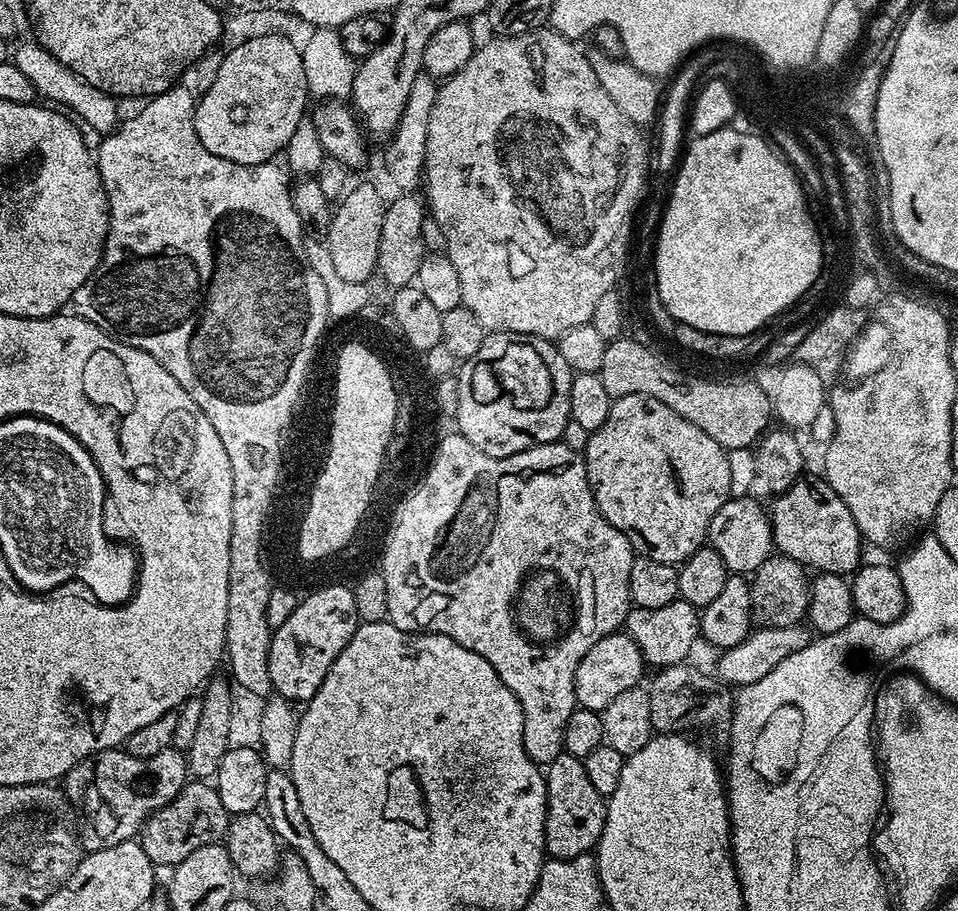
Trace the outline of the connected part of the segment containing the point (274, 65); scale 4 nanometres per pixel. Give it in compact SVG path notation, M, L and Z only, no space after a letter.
M278 34L250 38L237 49L224 52L224 61L214 86L210 86L210 90L206 90L206 94L196 101L194 130L198 130L202 146L206 146L206 150L218 158L239 164L267 164L275 161L279 152L281 155L287 149L290 138L294 138L294 130L298 130L300 123L306 119L310 108L308 100L310 93L306 82L304 54L294 50L293 43Z

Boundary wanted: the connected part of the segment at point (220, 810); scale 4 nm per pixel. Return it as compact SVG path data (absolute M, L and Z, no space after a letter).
M192 778L169 804L153 812L144 821L144 827L138 833L138 842L142 850L146 850L146 858L150 858L152 865L174 866L182 862L182 858L187 858L193 850L198 850L198 846L223 841L229 821L230 813L226 806L222 806L222 798L218 798L215 787L211 783Z

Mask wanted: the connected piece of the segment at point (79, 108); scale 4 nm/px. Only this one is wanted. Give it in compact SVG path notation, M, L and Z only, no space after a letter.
M29 42L29 44L22 45L17 52L15 49L14 63L18 66L18 70L22 70L22 74L26 74L26 78L30 78L30 82L34 82L37 93L43 99L44 96L48 99L45 101L67 110L77 121L85 120L94 131L100 132L99 134L116 131L118 127L117 97L98 90L98 86L90 86L85 80L78 78L78 74L74 74L74 70L70 70L65 64L58 62L58 58L54 58L54 54L50 54L42 45Z

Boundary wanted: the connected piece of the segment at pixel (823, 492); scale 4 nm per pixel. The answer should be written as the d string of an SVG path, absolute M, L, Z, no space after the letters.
M800 478L775 499L772 508L770 504L770 519L772 542L779 555L794 558L809 569L816 568L817 573L833 572L843 577L860 567L860 531L846 502L838 498L838 494L828 485L827 480Z

